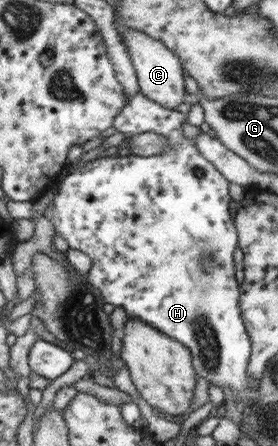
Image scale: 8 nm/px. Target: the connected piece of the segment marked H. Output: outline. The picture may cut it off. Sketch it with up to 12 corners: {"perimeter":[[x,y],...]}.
{"perimeter":[[136,93],[50,222],[85,281],[257,398],[228,182]]}

